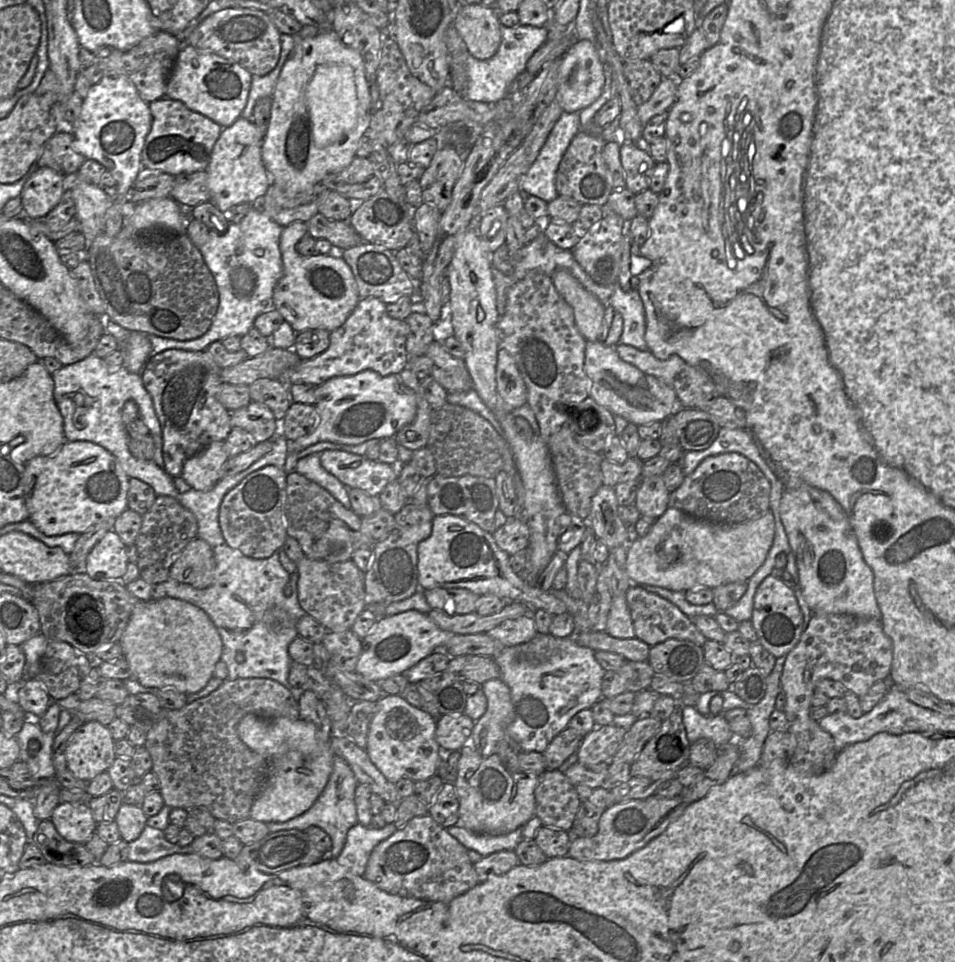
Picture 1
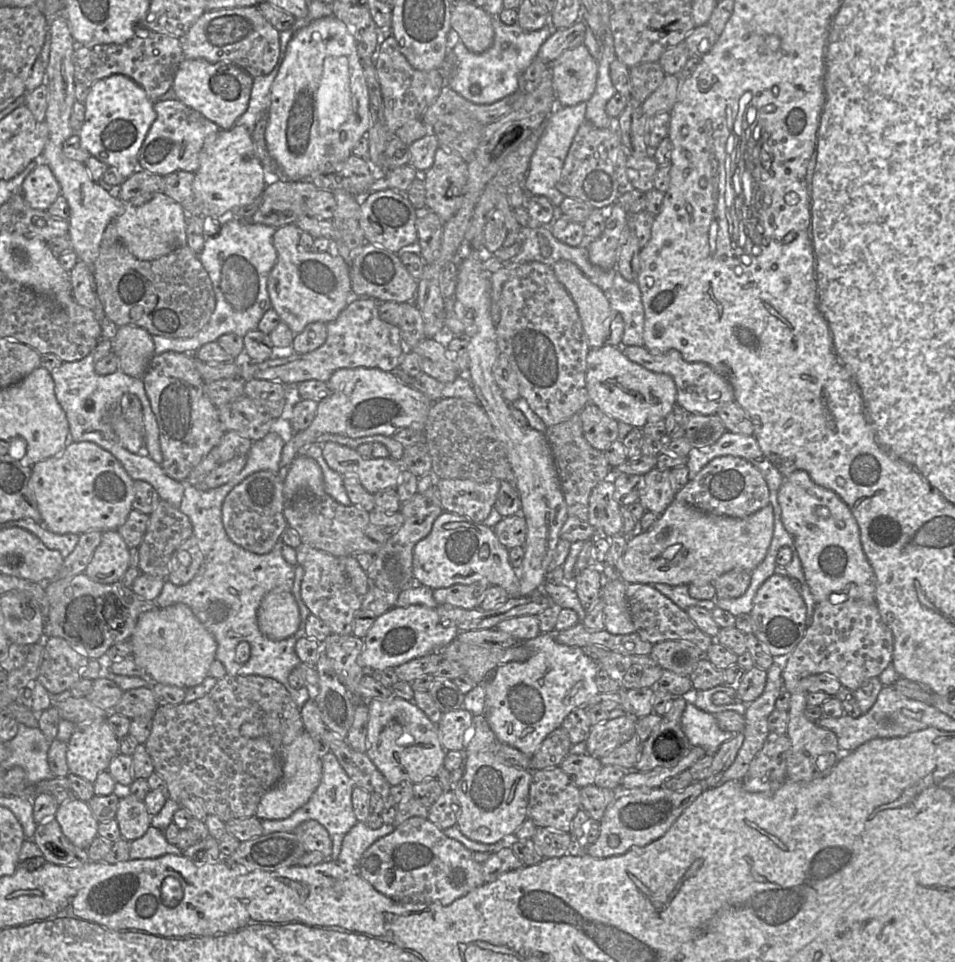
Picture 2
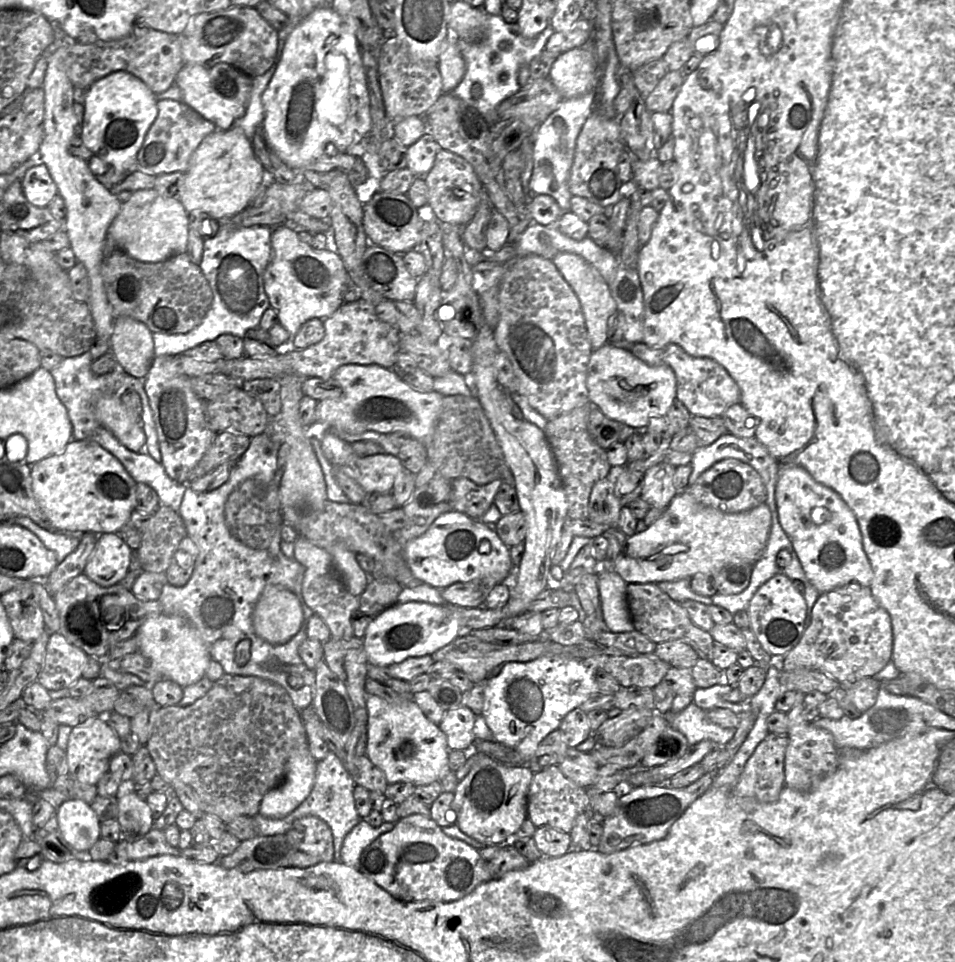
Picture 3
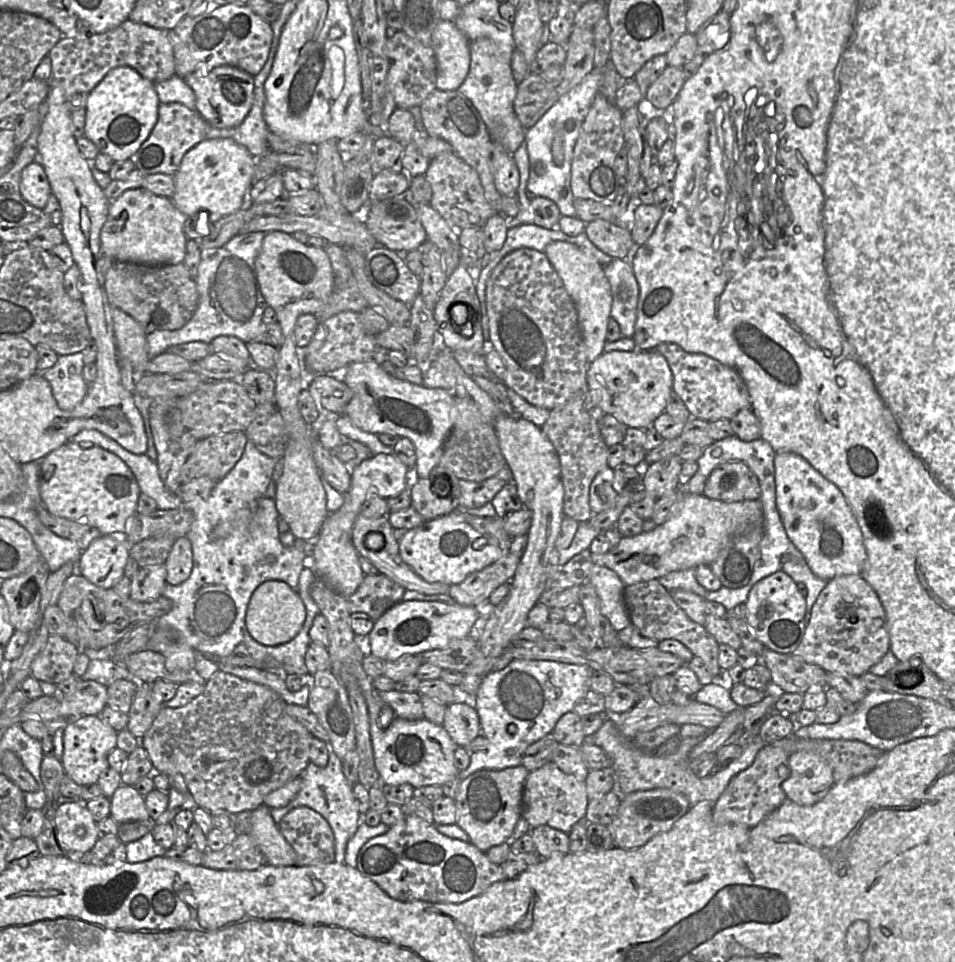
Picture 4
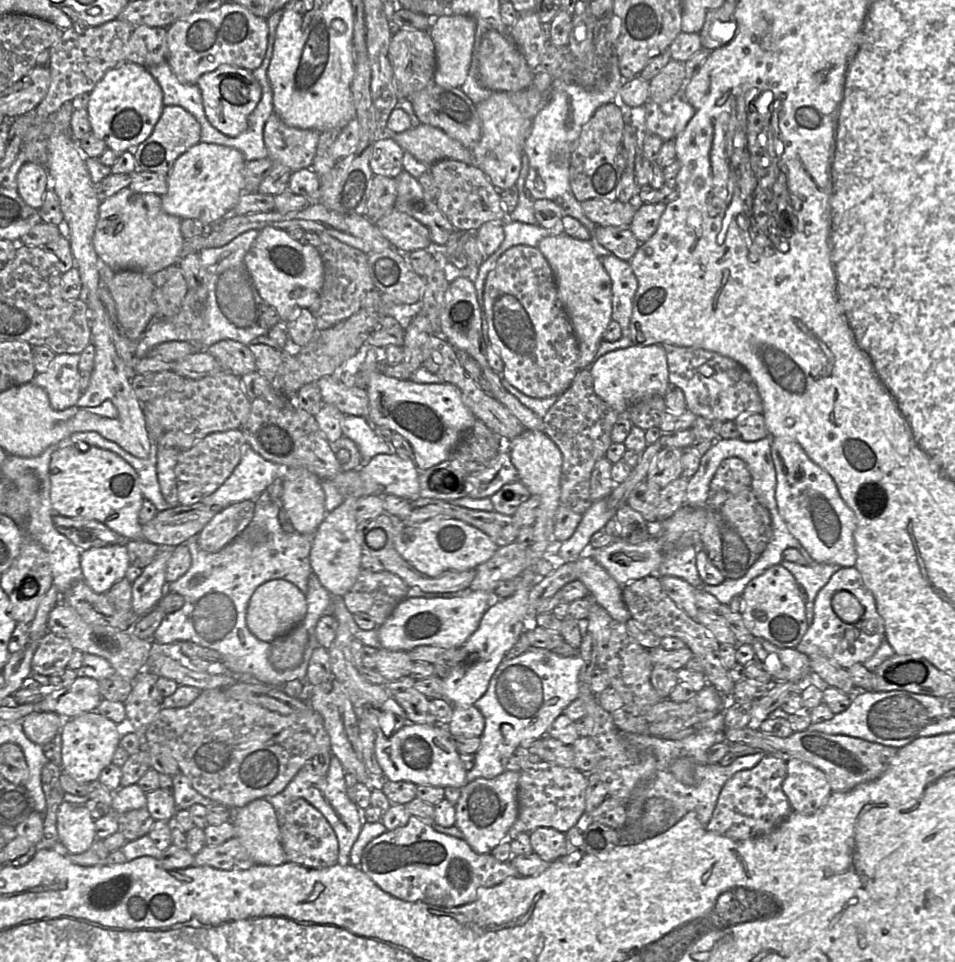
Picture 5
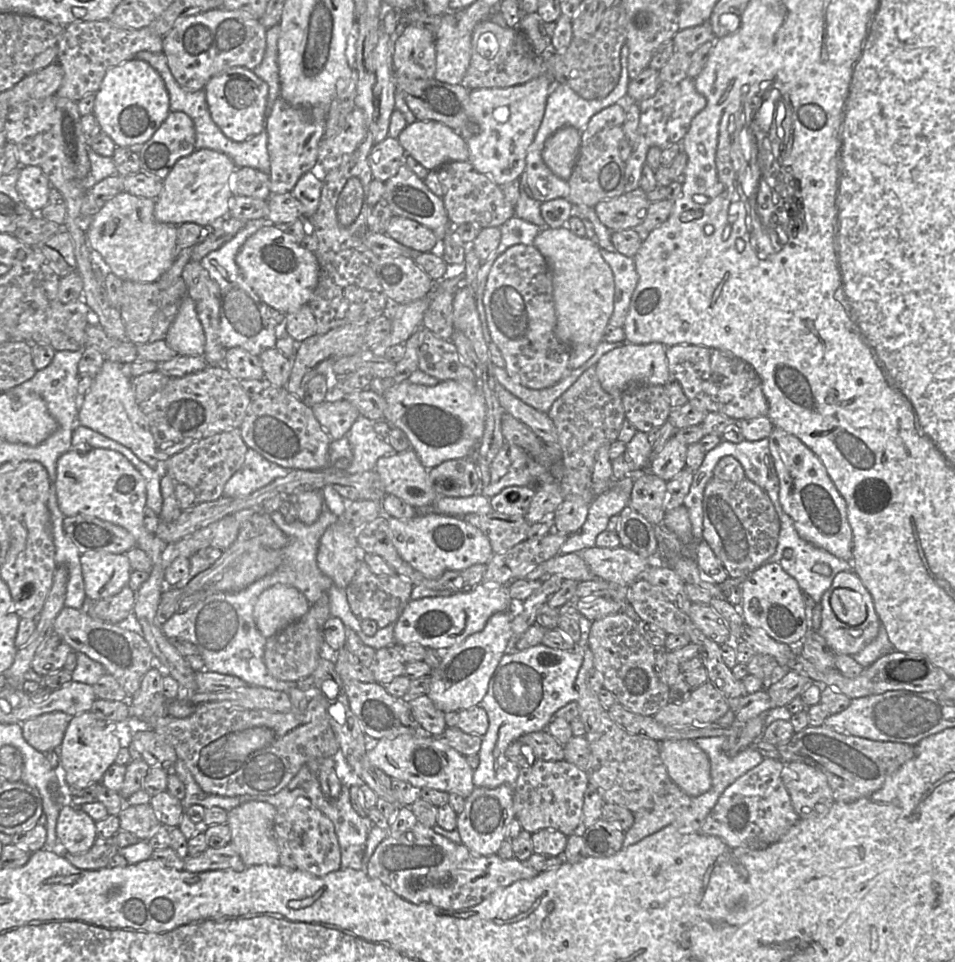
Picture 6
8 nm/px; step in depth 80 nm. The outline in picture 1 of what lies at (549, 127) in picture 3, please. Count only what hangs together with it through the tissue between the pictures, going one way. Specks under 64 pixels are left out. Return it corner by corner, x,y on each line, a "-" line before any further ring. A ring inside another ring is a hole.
563,112
550,131
539,154
521,178
519,190
546,202
559,195
555,186
557,169
569,144
580,129
579,112

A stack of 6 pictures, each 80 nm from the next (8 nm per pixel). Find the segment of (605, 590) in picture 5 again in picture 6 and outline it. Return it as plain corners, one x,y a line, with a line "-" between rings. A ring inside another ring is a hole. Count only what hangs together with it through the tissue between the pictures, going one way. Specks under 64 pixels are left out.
577,553
557,554
542,563
546,576
557,574
563,579
573,579
578,582
594,579
588,565

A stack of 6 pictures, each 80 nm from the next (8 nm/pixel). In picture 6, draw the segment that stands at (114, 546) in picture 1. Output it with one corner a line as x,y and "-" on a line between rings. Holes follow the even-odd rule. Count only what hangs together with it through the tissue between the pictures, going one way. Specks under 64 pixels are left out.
84,553
80,560
86,597
92,601
114,596
129,584
132,569
126,554

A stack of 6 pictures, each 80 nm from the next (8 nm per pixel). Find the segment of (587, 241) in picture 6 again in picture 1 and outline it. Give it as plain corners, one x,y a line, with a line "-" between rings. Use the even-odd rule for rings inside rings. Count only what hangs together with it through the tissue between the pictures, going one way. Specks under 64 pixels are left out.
566,269
555,270
551,278
557,292
573,309
580,334
587,341
599,341
606,306

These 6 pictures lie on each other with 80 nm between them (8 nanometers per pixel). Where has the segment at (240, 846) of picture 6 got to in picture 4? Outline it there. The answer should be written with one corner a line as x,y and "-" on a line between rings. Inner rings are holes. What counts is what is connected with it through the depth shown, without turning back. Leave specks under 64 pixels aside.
265,804
252,811
250,836
265,857
266,864
273,866
296,865
296,853
281,834
271,808

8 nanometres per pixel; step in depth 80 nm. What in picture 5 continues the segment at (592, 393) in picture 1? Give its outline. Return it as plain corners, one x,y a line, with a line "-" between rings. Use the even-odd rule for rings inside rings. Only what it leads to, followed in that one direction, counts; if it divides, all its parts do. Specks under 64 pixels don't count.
661,344
632,345
610,351
593,361
589,370
595,393
619,415
645,397
664,396
670,387
666,354

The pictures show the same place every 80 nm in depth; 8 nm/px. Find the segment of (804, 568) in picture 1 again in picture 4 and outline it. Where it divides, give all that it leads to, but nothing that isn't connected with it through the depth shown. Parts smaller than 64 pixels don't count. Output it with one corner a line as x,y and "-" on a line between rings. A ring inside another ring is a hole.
777,452
774,460
776,505
788,538
803,554
807,565
819,578
831,580
842,575
862,573
867,553
863,536
846,498
839,488
816,470
803,456

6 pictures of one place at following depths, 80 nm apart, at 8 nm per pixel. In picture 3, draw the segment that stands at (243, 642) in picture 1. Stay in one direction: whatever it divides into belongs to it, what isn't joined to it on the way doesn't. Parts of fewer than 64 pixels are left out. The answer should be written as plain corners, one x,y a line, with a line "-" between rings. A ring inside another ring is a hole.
266,433
251,437
248,449
232,466
229,478
222,486
206,493
195,492
188,487
188,485
186,486
178,513
185,524
187,537
189,537
196,544
199,554
195,562
193,574
188,583
182,587
176,587
166,583
161,591
158,601
161,604
162,614
167,616
182,615
190,621
190,623
197,629
203,641
207,644
211,658
220,663
225,674
256,676
272,681
287,690
294,706
296,709
301,711
312,705
311,688
304,685
300,689
293,689
287,682
287,677
289,674
270,669
269,662
276,659
281,663
289,665
299,665
303,663
298,650
300,645
308,638
308,621
311,616
314,615
314,612
307,606
305,602
299,602
303,610
302,625
298,633
293,636
289,642
282,645
273,645
263,640
255,633
252,622
252,613
260,595
262,594
262,591
267,585
282,585
288,591
294,592
298,570
301,566
302,573
299,575
298,581
303,581
306,568
294,558
287,558
282,553
280,548
280,543
282,541
280,536
281,528
276,529
270,544
266,549
256,550
243,545
231,536
225,525
224,515
225,503
229,495
242,482
249,478
255,478
267,484
272,482
277,469
277,454
280,446
282,446
282,444
274,444
-
245,639
248,639
251,642
250,659
246,664
238,665
235,662
235,648
241,640

